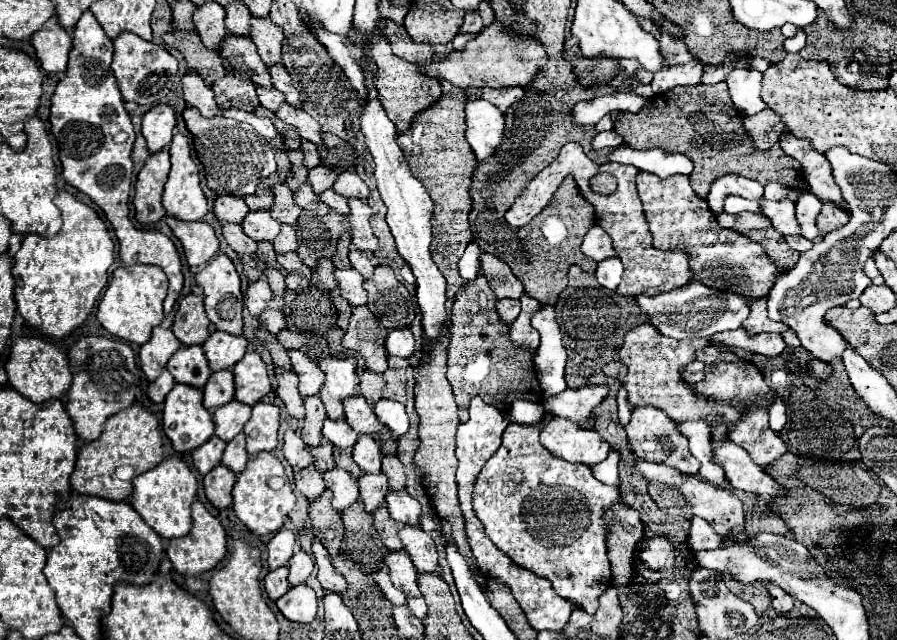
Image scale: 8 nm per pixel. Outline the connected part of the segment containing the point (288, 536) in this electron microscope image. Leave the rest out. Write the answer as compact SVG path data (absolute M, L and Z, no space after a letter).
M280 529L270 541L268 541L268 565L270 569L282 567L288 563L288 559L292 557L292 549L294 549L294 533L290 529Z

